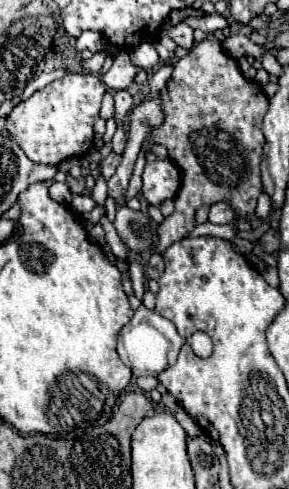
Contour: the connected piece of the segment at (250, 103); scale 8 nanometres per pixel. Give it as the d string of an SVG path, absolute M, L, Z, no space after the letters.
M202 40L194 44L194 48L176 64L172 78L168 80L168 90L162 92L162 104L166 120L160 128L154 130L154 142L164 144L168 148L168 156L182 170L182 186L176 198L174 214L164 218L158 226L158 252L164 252L172 242L182 240L196 226L194 212L202 204L212 202L228 202L236 214L250 214L256 208L258 194L262 192L260 180L260 162L264 148L262 134L262 118L268 112L268 98L262 88L252 80L246 80L232 56L222 50L218 40Z

